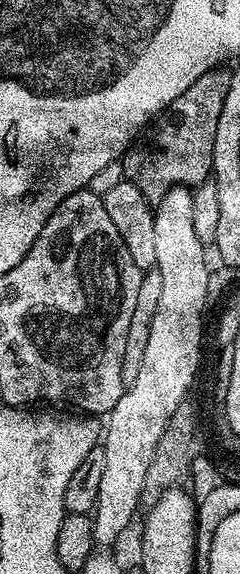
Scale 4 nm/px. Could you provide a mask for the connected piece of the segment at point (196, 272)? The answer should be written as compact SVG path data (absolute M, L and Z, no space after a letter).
M178 185L173 187L155 206L155 222L153 223L153 231L155 233L157 246L157 263L155 268L161 271L161 299L157 303L157 311L153 315L153 327L149 331L149 344L145 347L145 359L141 359L141 367L137 371L137 379L131 386L121 395L121 399L117 399L117 403L112 407L111 412L105 417L105 432L101 437L101 448L105 455L105 472L101 474L101 491L97 495L97 503L93 510L93 524L95 526L95 539L100 546L111 547L115 540L126 531L131 525L131 520L135 517L135 512L140 512L141 491L145 482L145 475L148 474L149 463L153 460L153 455L157 449L157 443L161 440L161 435L165 434L165 429L169 427L169 421L173 417L173 413L177 411L181 405L188 400L187 392L191 389L191 384L195 381L195 376L199 373L199 356L203 353L203 312L207 309L207 292L211 289L211 273L207 270L207 253L208 250L201 243L201 239L197 239L197 231L193 228L193 192L186 185Z

